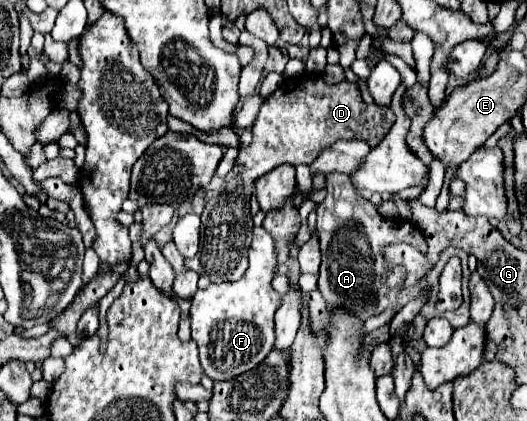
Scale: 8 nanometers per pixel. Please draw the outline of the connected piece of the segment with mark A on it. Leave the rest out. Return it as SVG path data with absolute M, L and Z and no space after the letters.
M343 173L327 175L327 195L317 205L317 235L319 235L319 241L321 241L321 253L323 253L323 263L321 263L321 271L319 271L317 289L321 291L321 295L325 297L329 307L343 305L343 307L355 311L357 317L367 321L369 317L381 313L381 309L387 309L387 307L393 307L393 305L403 307L405 303L415 299L425 285L433 287L433 283L439 281L439 275L441 275L445 263L451 257L459 257L462 265L463 305L459 309L455 309L455 311L441 313L441 311L435 311L435 299L433 299L433 301L429 301L423 307L421 313L427 319L445 315L455 329L469 323L468 284L471 274L468 268L469 254L461 251L461 249L455 249L455 247L445 249L441 253L439 263L433 267L433 271L429 271L413 287L401 289L399 283L395 283L389 275L383 277L383 255L381 255L381 249L385 245L389 245L389 243L411 243L421 253L427 253L425 237L413 223L409 223L405 219L391 219L391 221L383 219L379 215L379 211L373 207L371 201L359 199L355 195L355 187L351 185L351 179L347 175L343 175Z

